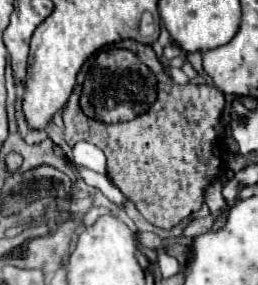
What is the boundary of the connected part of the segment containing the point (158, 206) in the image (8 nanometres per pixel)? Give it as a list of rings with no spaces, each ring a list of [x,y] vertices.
[[[123,40],[119,46],[131,50],[157,74],[157,102],[145,114],[141,114],[141,118],[133,118],[133,122],[105,126],[103,122],[93,122],[81,114],[77,102],[81,90],[73,90],[63,110],[65,142],[75,146],[79,140],[87,140],[103,150],[107,158],[107,178],[135,204],[145,220],[159,228],[173,228],[201,208],[205,188],[217,178],[217,174],[221,176],[227,166],[225,148],[221,146],[221,154],[217,150],[217,142],[221,140],[223,132],[221,112],[225,98],[215,86],[185,84],[183,106],[183,86],[171,80],[151,46],[135,40]]]

